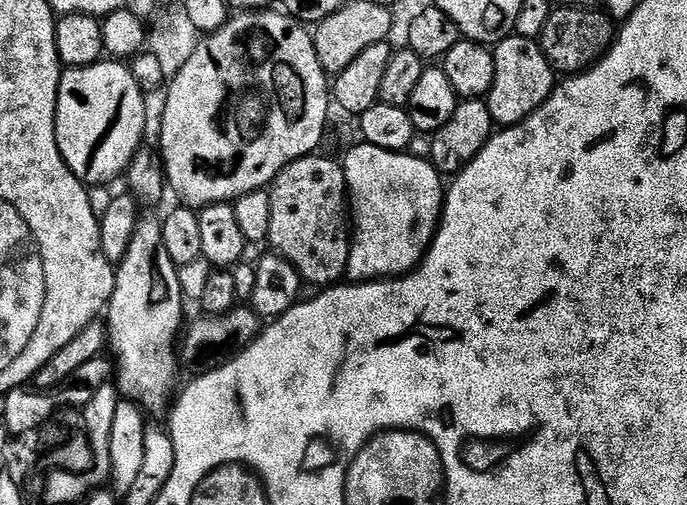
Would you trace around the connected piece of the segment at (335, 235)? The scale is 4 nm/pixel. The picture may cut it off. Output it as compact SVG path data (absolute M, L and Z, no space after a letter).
M320 155L299 156L277 173L267 189L266 240L276 247L273 248L275 255L293 264L305 285L332 286L348 268L350 228L346 223L343 167L330 157Z

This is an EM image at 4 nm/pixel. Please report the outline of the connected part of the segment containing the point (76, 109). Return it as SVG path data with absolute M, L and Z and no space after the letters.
M104 58L81 68L65 67L56 87L56 145L64 165L85 185L104 184L123 173L131 165L144 136L144 96L140 84L132 77L127 63Z

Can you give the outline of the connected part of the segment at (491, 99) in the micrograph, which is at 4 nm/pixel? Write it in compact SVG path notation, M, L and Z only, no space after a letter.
M509 34L492 52L493 84L489 86L486 103L493 121L500 126L519 124L535 108L539 108L554 87L554 69L536 40Z

